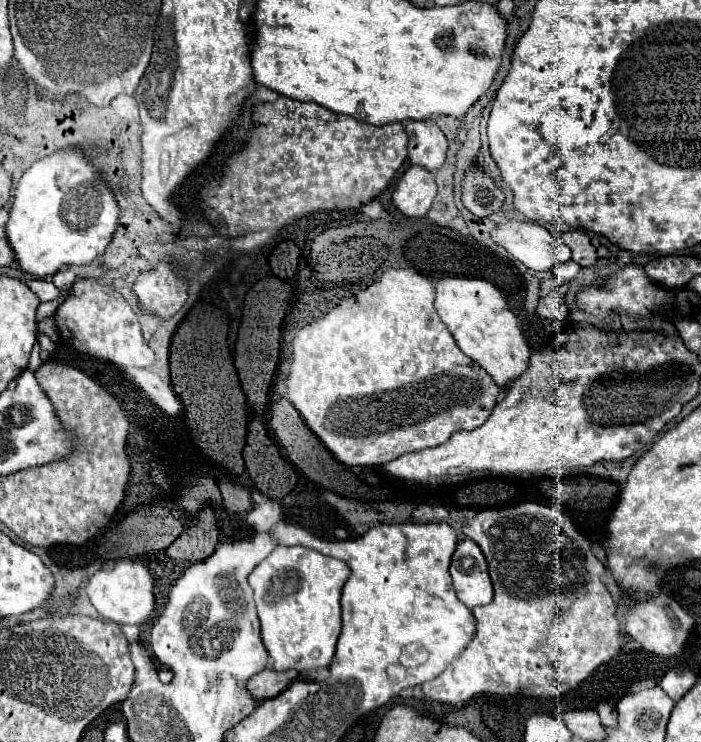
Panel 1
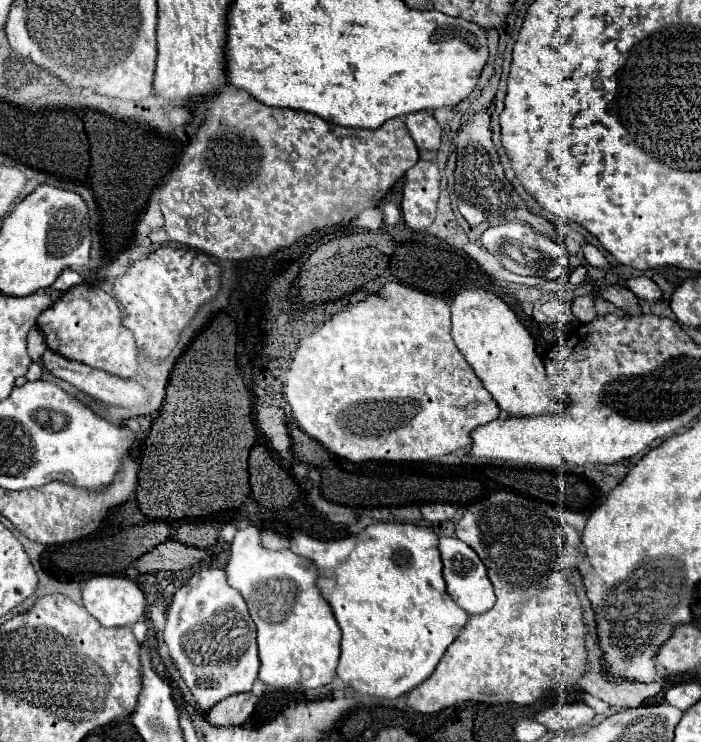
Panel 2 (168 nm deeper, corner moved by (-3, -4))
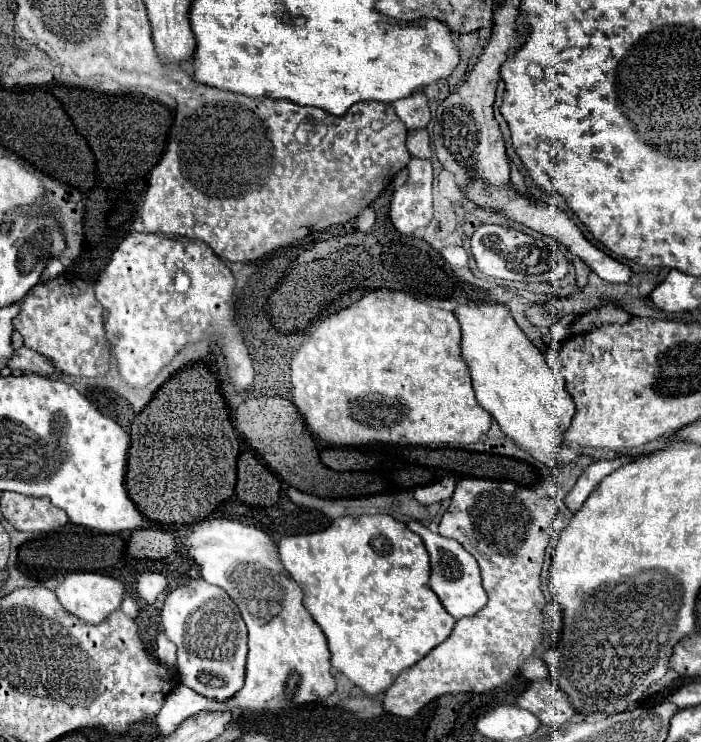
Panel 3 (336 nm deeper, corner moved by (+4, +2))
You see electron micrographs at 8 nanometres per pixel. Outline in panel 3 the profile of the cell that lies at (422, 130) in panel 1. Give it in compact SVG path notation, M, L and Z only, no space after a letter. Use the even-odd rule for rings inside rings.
M424 92L410 94L408 98L400 98L392 102L392 108L400 116L400 120L406 124L408 130L418 130L426 128L430 122L430 108L428 108L428 98Z

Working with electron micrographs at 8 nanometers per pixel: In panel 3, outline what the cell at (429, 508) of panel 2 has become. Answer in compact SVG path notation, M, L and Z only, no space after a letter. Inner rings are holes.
M442 478L440 482L428 484L428 486L420 486L414 490L414 496L420 504L430 506L434 502L442 502L444 498L450 498L454 492L454 478Z

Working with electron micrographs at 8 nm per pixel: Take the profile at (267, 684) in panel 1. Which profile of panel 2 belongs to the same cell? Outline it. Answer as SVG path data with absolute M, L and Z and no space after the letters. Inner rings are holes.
M253 692L233 694L233 696L221 700L217 706L213 706L211 712L207 714L207 718L215 726L243 724L253 714L259 700L261 700L261 696L255 696Z

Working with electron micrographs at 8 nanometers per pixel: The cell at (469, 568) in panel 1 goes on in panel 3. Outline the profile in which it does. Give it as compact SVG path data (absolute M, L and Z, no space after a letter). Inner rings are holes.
M406 520L406 526L424 540L424 544L430 552L430 566L432 566L432 570L430 570L430 588L438 594L438 600L448 610L448 614L452 614L454 620L478 614L484 608L488 598L486 598L486 592L482 588L480 568L478 568L476 560L458 542L442 538L440 534L428 530L426 526L422 526L416 520Z

